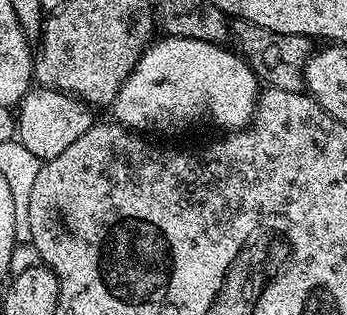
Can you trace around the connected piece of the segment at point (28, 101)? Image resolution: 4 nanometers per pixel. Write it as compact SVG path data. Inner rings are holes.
M36 85L28 90L17 107L17 140L33 156L40 160L46 160L53 156L61 156L73 140L85 136L93 124L92 107L80 98L74 98L71 94L65 94L62 90L56 90L50 86Z

